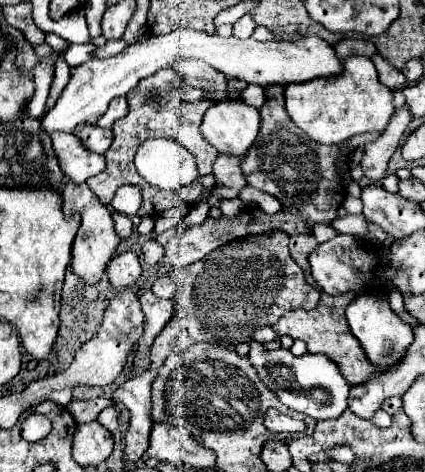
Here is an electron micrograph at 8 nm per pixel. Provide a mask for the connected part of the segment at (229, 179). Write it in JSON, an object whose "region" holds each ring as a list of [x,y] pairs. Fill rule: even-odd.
{"region":[[[225,153],[217,155],[217,159],[213,163],[213,175],[215,175],[215,181],[219,183],[219,187],[209,197],[211,207],[219,207],[219,197],[233,199],[233,197],[237,197],[241,187],[245,187],[243,171],[239,169],[239,157],[235,157],[235,155],[225,155]]]}

